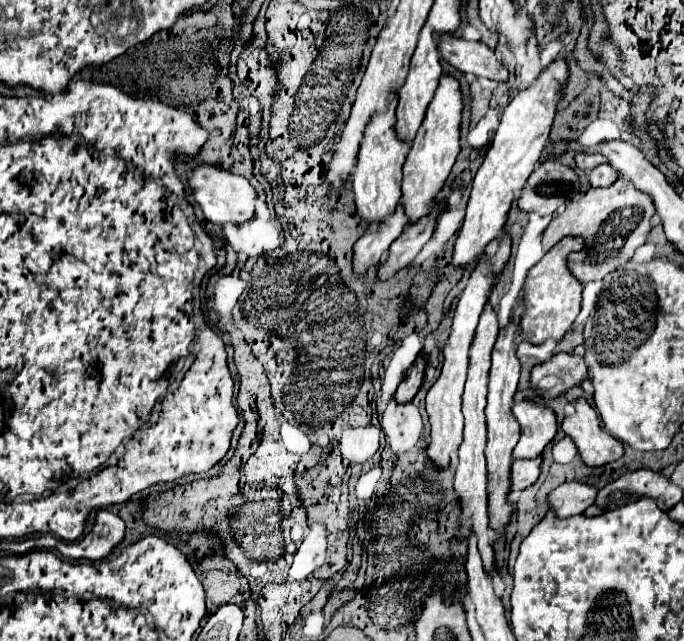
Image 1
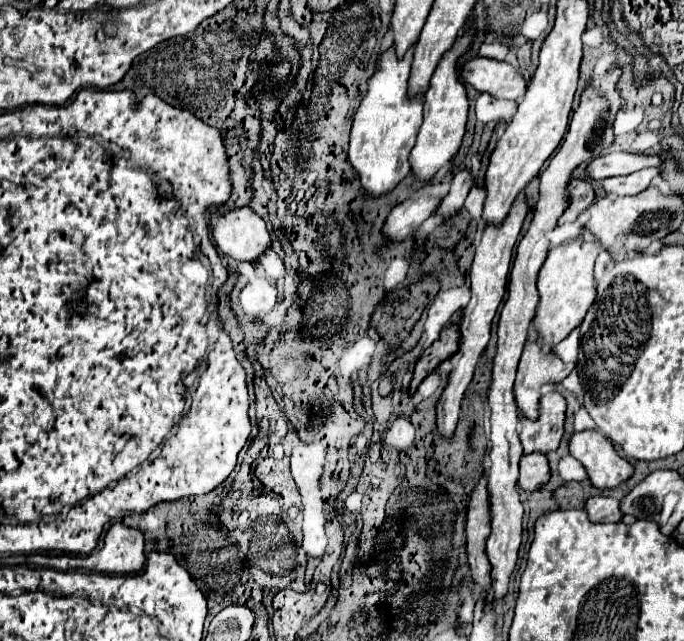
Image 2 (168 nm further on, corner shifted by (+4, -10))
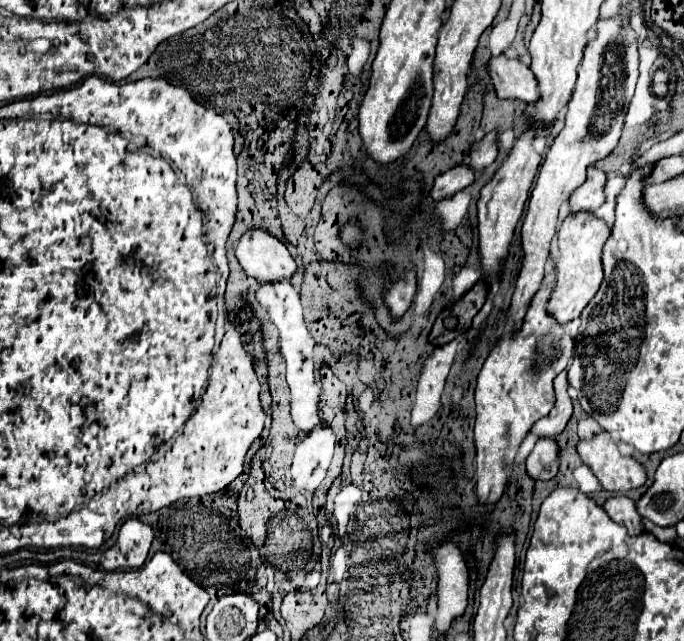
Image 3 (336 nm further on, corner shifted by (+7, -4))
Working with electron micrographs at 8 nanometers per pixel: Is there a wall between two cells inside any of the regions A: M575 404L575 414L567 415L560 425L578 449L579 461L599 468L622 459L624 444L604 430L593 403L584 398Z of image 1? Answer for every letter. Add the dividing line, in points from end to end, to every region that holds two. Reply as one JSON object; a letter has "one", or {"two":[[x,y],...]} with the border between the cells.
{"A":"one"}

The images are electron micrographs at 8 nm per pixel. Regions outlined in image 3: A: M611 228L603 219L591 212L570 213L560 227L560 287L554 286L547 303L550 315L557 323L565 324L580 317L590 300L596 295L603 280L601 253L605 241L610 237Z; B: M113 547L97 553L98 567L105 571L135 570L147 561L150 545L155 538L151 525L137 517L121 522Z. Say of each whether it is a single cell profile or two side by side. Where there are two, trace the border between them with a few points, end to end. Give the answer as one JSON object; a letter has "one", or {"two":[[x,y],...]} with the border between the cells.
{"A":"one","B":"one"}

